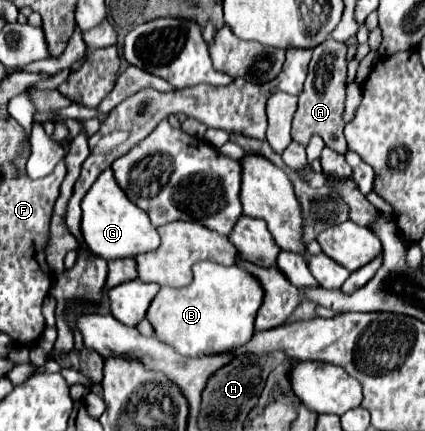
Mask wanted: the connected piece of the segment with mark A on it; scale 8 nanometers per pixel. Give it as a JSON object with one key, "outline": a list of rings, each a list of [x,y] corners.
{"outline":[[[326,39],[324,43],[320,43],[320,47],[314,47],[314,55],[310,61],[310,69],[308,69],[308,77],[304,83],[304,89],[300,93],[300,101],[298,101],[298,109],[294,113],[292,119],[292,139],[300,145],[308,145],[312,135],[320,135],[326,143],[326,147],[334,149],[340,155],[346,155],[348,145],[344,139],[344,99],[346,99],[346,45],[338,43],[334,39]]]}

